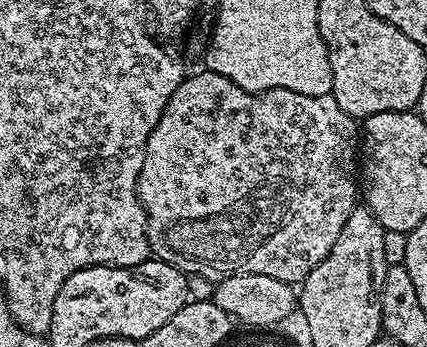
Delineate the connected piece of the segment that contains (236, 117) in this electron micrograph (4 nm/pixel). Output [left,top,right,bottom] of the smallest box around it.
[138,70,360,285]

